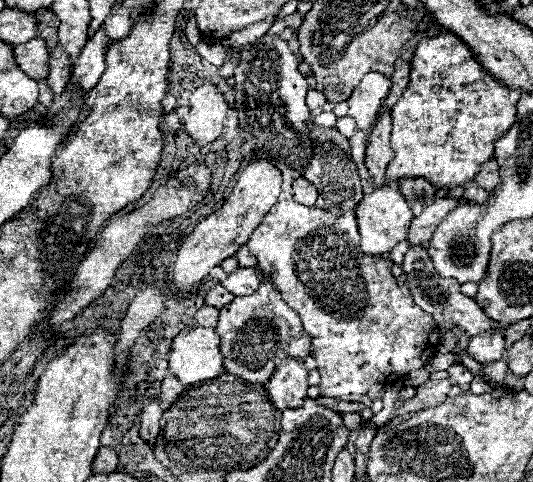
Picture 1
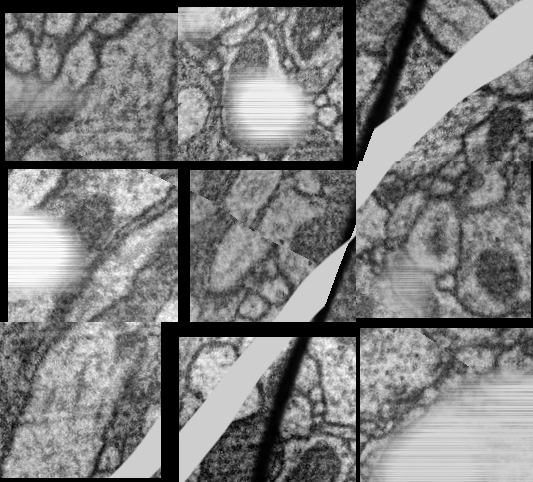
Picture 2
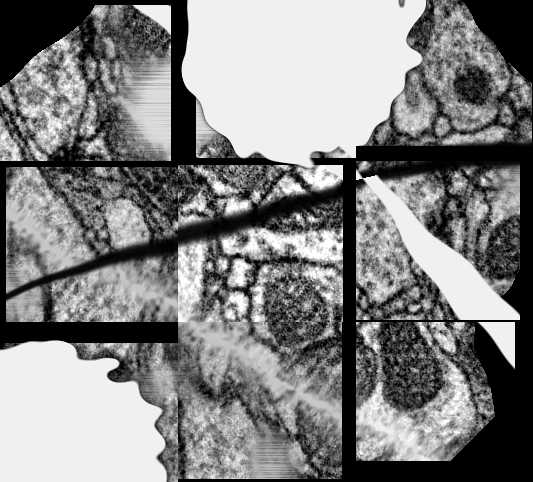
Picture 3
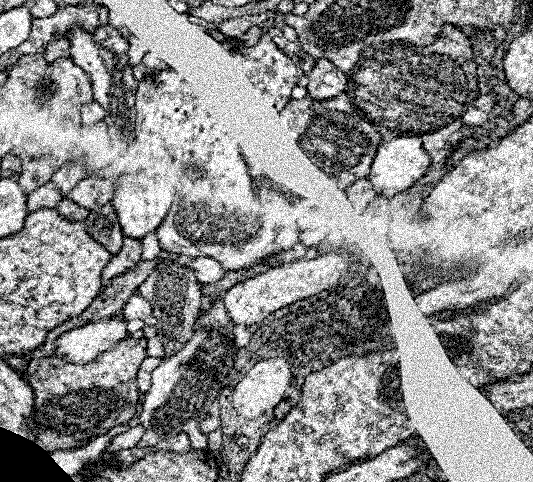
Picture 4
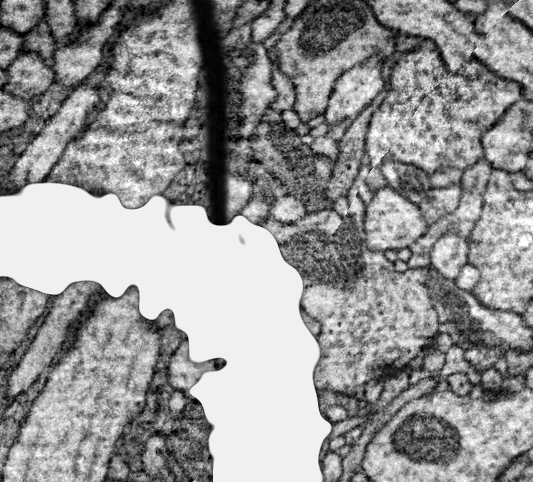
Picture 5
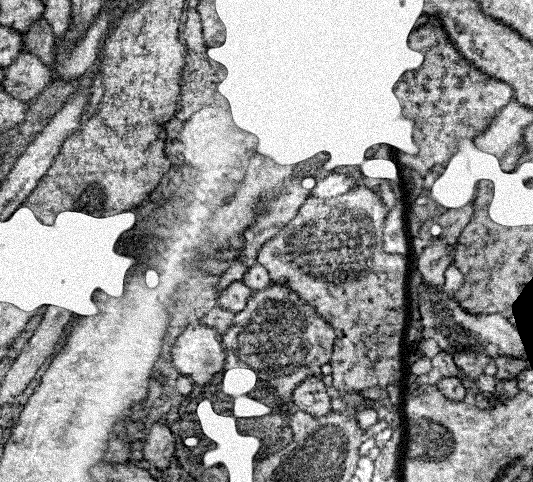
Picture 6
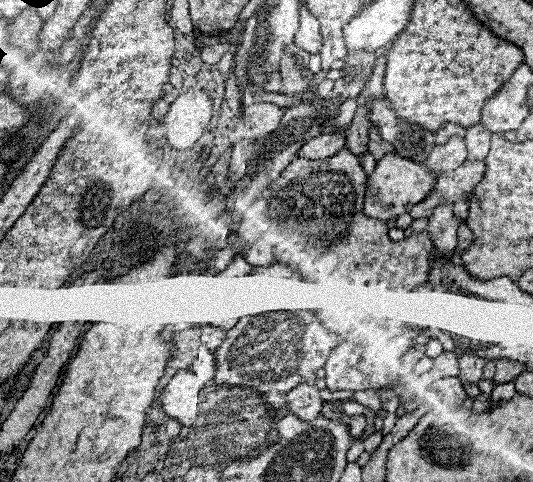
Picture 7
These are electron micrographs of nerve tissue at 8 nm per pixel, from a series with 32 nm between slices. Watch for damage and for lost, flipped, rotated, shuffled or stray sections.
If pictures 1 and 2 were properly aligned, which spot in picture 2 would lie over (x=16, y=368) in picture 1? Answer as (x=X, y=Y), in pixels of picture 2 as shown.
(x=11, y=361)

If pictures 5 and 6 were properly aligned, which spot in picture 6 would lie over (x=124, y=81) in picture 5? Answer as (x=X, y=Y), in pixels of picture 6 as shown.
(x=116, y=80)

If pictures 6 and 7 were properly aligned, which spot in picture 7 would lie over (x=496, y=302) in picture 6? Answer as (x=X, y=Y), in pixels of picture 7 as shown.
(x=504, y=263)

